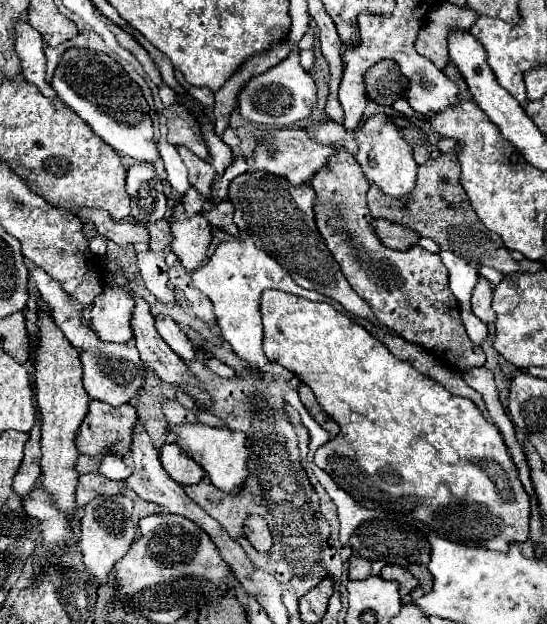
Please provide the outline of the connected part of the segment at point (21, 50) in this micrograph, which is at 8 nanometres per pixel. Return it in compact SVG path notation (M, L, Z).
M20 22L20 26L16 26L16 54L20 58L24 78L28 82L36 84L42 94L54 98L56 92L44 80L46 58L44 58L42 48L44 48L44 42L42 42L40 34L36 34L36 30L32 30L32 26L28 22Z

